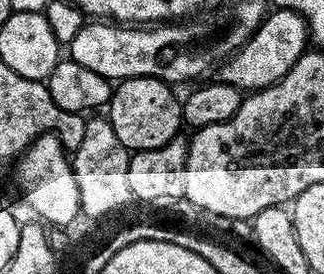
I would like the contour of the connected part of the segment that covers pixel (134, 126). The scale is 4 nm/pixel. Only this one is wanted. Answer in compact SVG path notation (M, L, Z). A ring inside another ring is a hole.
M124 78L114 87L109 103L109 121L117 140L132 152L152 150L169 144L184 125L183 103L170 85L160 78Z

